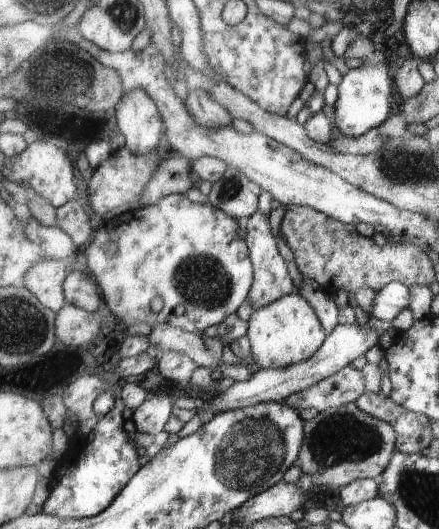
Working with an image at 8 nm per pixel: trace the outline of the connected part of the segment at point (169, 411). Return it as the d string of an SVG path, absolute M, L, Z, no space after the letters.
M149 396L134 410L133 422L137 432L158 434L173 415L172 398L170 396Z

